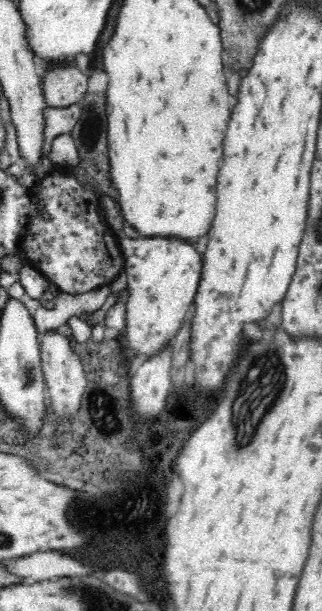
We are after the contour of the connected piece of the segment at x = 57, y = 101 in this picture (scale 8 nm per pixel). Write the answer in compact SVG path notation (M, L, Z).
M67 61L40 62L43 98L48 108L67 108L77 104L87 91L87 73Z

